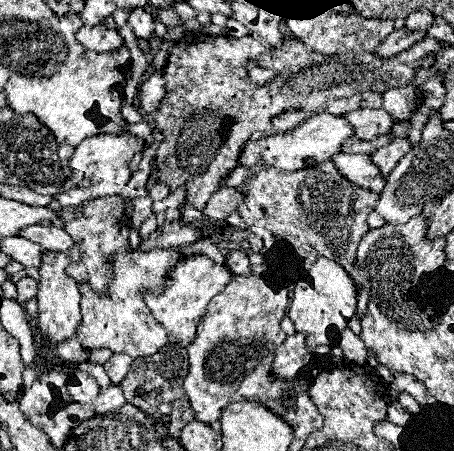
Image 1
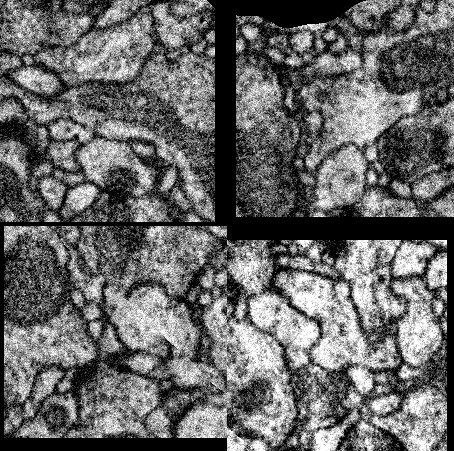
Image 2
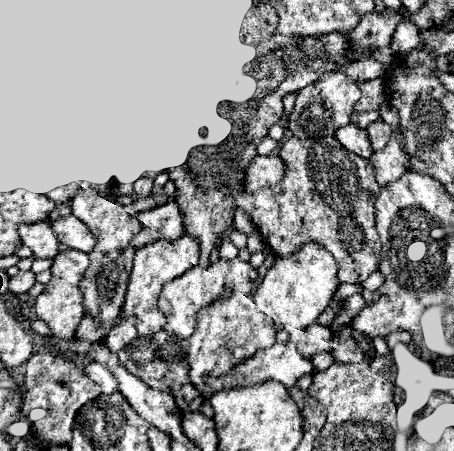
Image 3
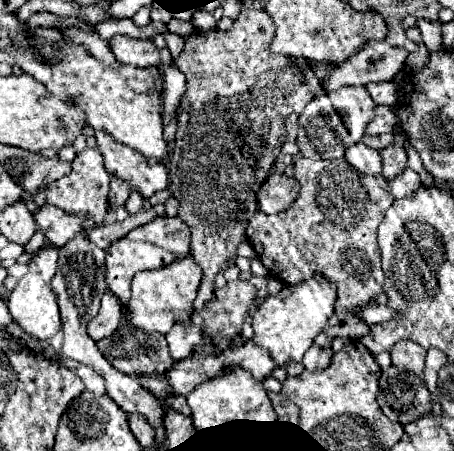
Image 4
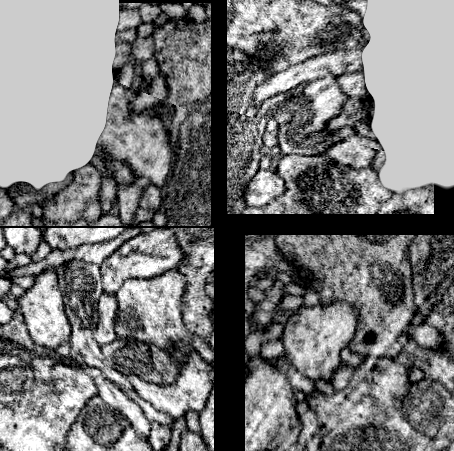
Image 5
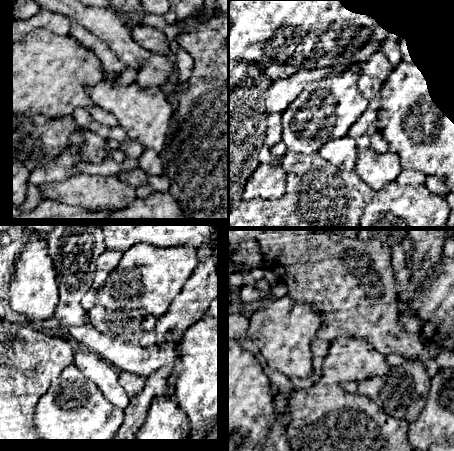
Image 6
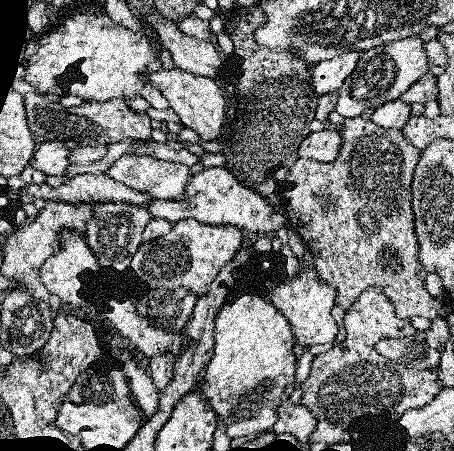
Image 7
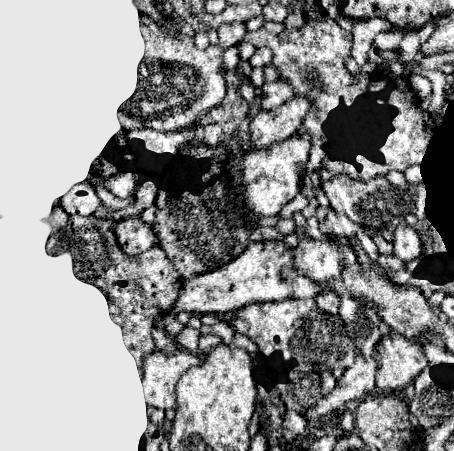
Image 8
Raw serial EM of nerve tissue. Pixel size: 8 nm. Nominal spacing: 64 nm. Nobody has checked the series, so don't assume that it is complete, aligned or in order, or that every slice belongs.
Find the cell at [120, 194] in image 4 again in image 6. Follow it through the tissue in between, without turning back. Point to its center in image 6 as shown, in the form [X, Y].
[93, 151]

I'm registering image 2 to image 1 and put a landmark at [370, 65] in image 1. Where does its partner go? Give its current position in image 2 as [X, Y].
[59, 96]

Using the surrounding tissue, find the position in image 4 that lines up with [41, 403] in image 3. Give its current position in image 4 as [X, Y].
[27, 397]

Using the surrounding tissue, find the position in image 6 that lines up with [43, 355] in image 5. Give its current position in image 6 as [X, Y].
[24, 322]

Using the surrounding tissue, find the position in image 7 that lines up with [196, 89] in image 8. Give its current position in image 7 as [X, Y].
[278, 33]

